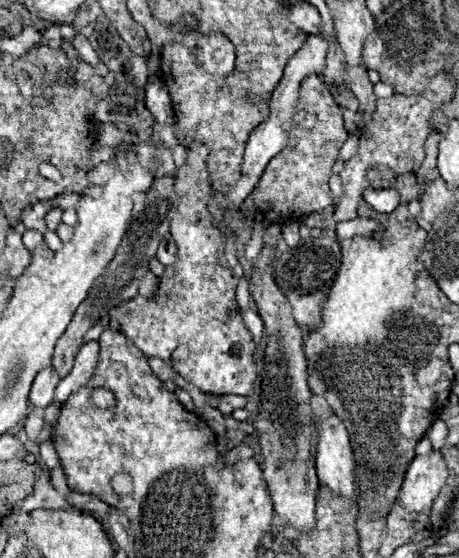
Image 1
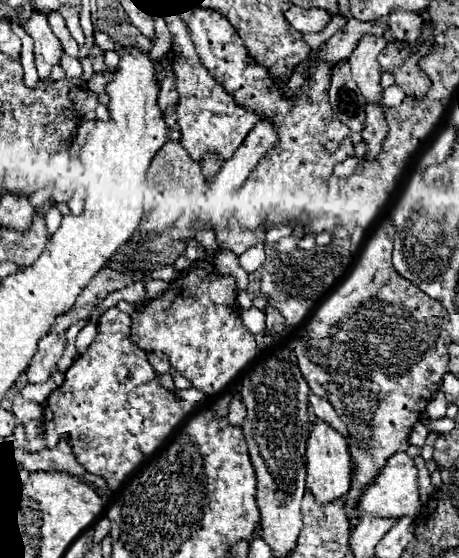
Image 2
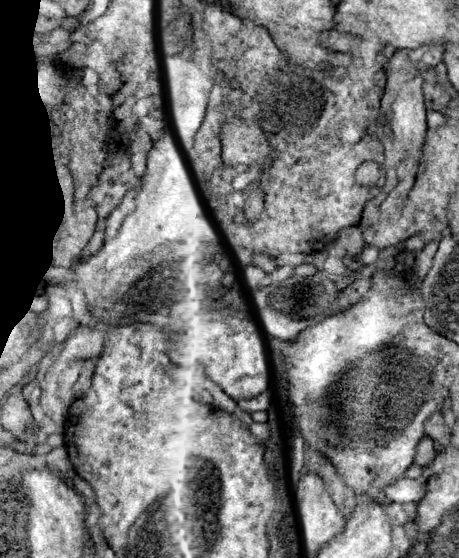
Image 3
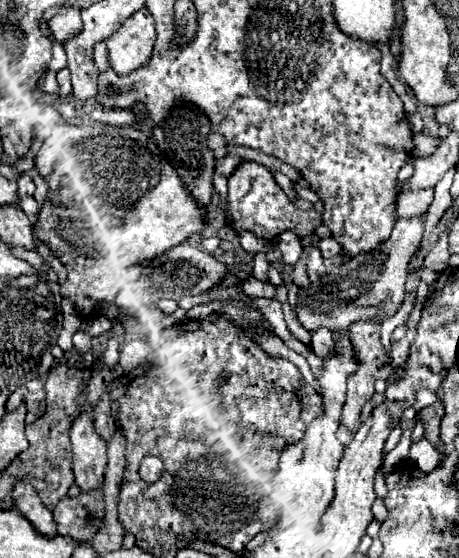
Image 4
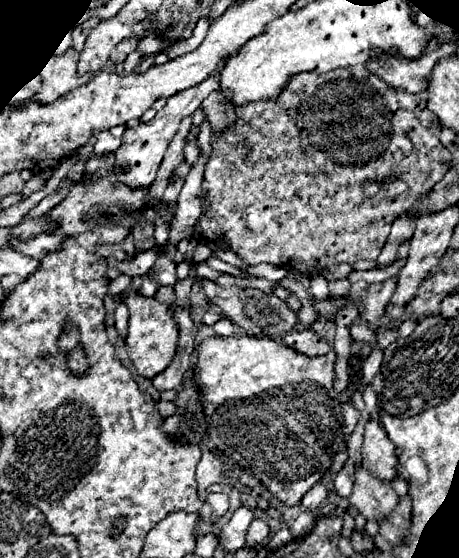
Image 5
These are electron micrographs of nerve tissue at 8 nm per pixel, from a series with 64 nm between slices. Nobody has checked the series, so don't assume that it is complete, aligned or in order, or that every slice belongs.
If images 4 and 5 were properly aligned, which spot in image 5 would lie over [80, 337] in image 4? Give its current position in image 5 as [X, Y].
[381, 329]

